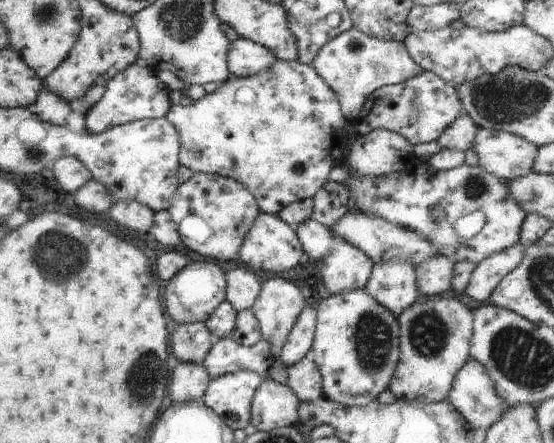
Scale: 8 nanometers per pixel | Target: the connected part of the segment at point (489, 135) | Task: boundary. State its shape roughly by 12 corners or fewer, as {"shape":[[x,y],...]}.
{"shape":[[478,127],[482,170],[507,181],[531,171],[538,147]]}

